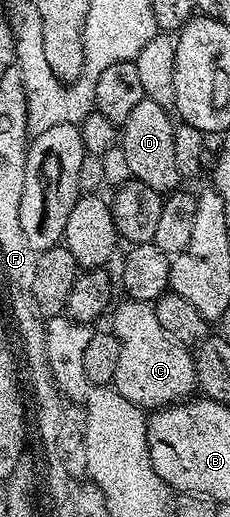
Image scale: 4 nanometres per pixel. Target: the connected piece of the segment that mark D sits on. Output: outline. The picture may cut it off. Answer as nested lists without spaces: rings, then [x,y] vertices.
[[[143,97],[140,105],[134,106],[132,113],[128,113],[125,123],[120,127],[120,146],[124,151],[125,160],[128,161],[131,176],[161,193],[173,192],[180,182],[174,145],[176,123],[172,115],[170,120],[170,115],[171,112],[167,108]]]

